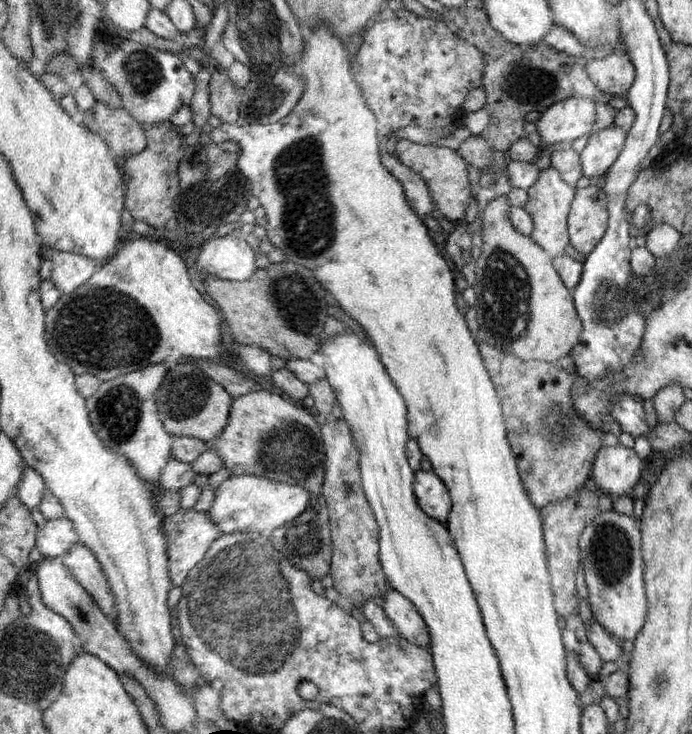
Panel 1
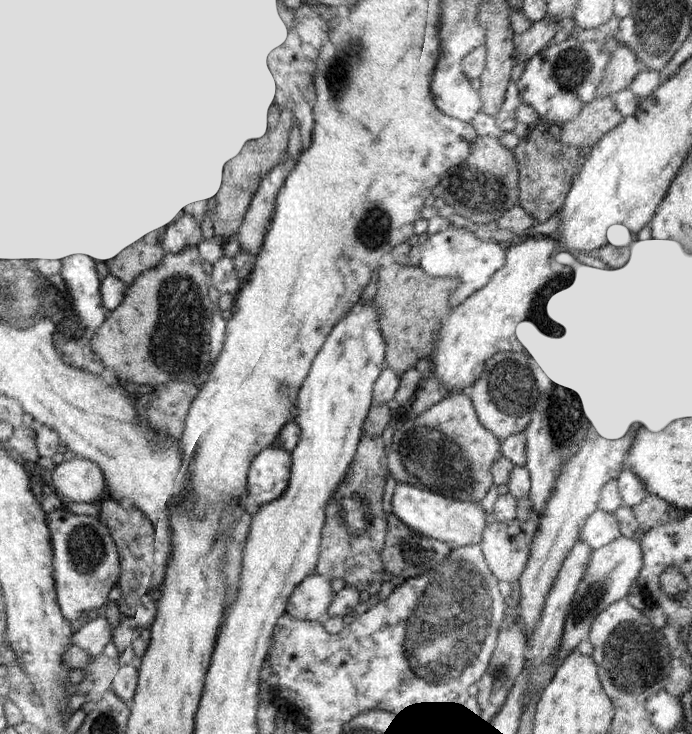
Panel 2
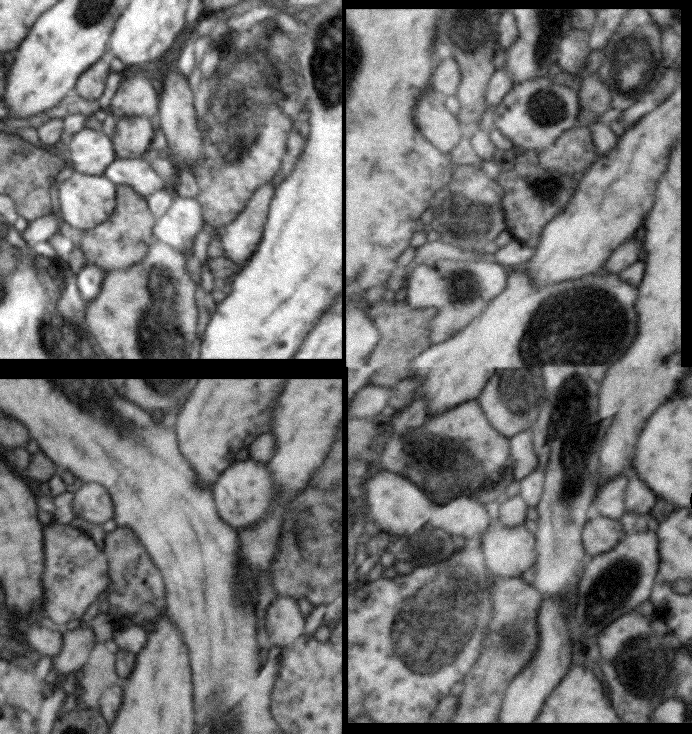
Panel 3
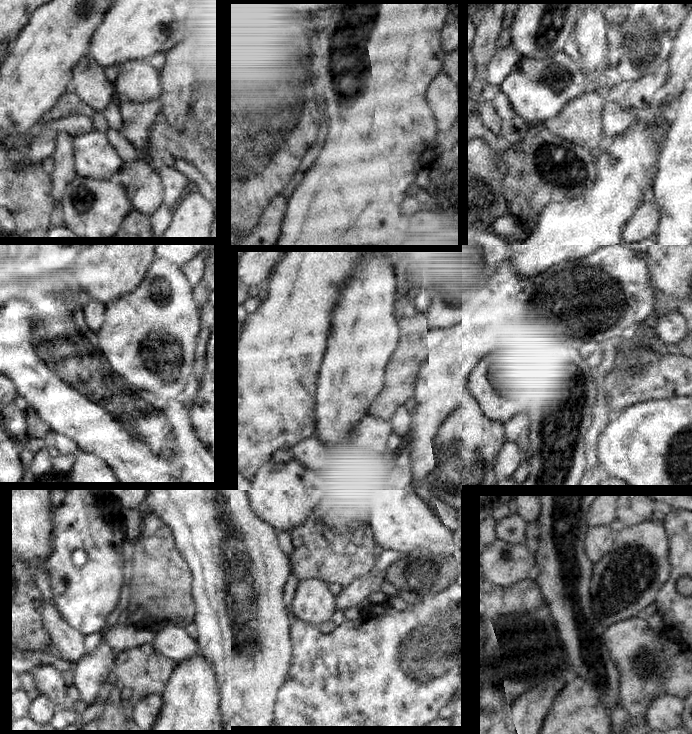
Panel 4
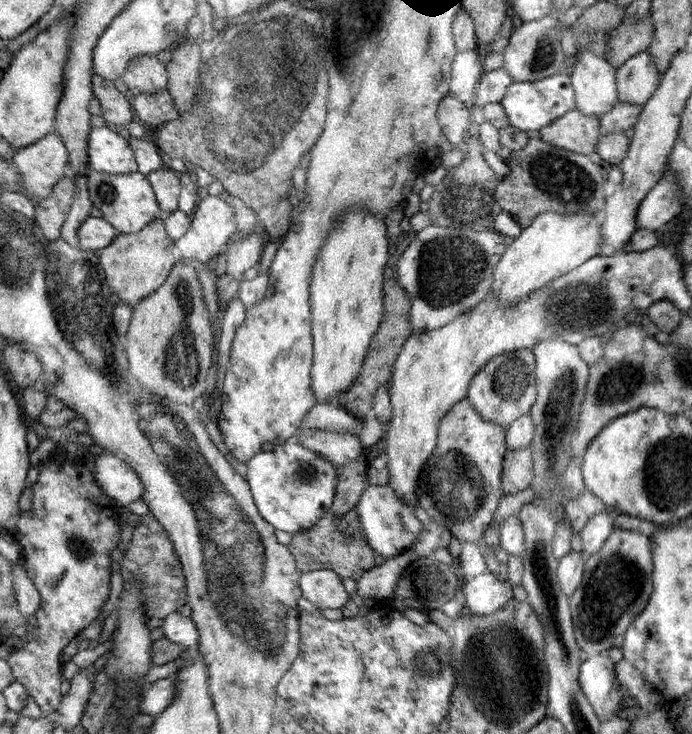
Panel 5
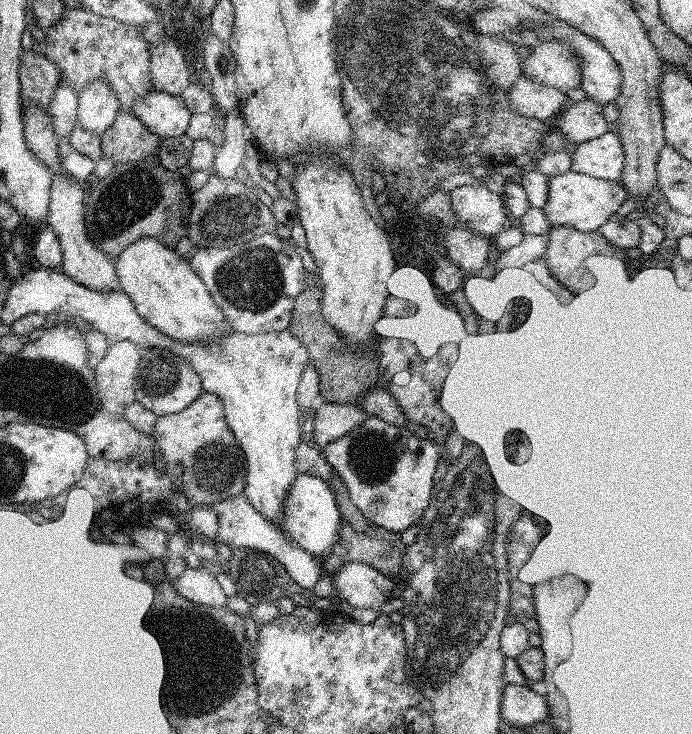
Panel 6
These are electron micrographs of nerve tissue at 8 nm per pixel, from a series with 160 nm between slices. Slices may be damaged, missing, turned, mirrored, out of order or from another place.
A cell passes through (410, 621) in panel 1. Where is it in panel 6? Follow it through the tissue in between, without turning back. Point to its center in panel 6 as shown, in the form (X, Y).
(357, 583)

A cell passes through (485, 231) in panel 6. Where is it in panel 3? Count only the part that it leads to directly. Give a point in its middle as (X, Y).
(177, 229)

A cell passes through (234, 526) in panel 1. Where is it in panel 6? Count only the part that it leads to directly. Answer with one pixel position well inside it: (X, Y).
(311, 519)

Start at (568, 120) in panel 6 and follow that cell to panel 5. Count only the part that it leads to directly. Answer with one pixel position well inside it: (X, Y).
(117, 111)

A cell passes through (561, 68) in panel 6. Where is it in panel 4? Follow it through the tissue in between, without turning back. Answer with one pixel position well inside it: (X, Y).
(138, 82)

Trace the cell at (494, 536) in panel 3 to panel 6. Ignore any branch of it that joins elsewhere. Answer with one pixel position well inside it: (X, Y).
(200, 587)

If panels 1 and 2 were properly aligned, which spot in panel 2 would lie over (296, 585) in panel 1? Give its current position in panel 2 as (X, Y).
(410, 590)

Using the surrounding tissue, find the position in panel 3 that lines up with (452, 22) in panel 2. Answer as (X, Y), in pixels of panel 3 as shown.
(425, 44)

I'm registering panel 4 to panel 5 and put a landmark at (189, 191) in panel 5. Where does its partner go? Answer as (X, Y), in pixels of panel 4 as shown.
(173, 193)

